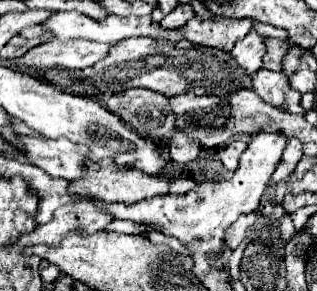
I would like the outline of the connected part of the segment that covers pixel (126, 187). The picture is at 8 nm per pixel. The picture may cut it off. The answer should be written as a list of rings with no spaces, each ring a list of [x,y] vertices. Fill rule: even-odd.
[[[89,162],[87,176],[81,180],[73,180],[69,186],[69,192],[99,198],[107,204],[111,204],[111,202],[135,204],[139,200],[145,200],[145,198],[151,198],[157,194],[169,194],[169,178],[167,176],[147,176],[145,172],[139,172],[137,168],[115,168],[115,164]]]

